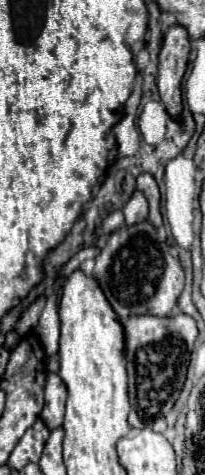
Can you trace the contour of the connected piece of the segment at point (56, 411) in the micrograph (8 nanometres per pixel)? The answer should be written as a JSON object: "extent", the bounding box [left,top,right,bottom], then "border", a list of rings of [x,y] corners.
{"extent":[41,373,67,429],"border":[[[51,373],[45,385],[45,407],[41,411],[41,419],[49,429],[59,427],[63,423],[65,401],[67,401],[67,387],[57,373]]]}

